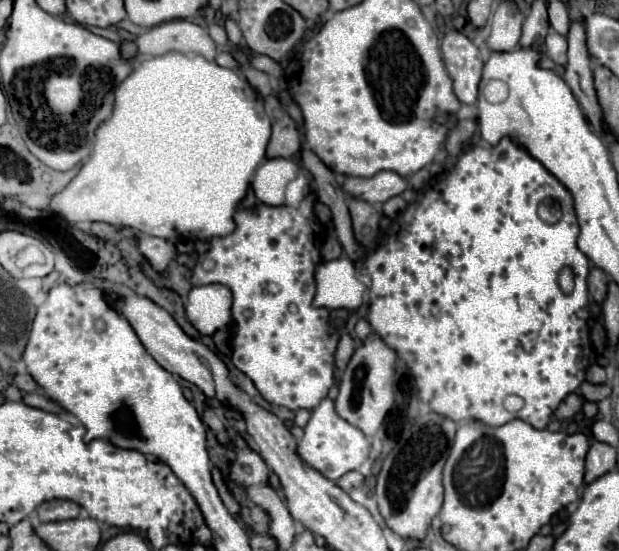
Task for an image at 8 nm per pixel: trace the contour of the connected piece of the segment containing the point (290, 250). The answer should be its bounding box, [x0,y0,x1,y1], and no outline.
[192,176,338,410]

